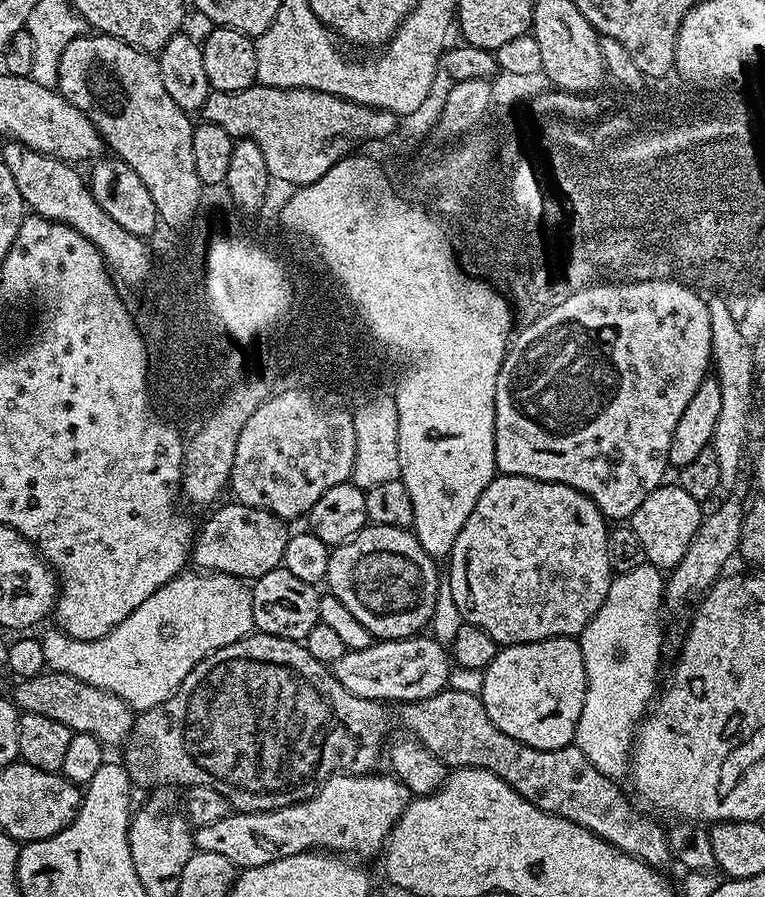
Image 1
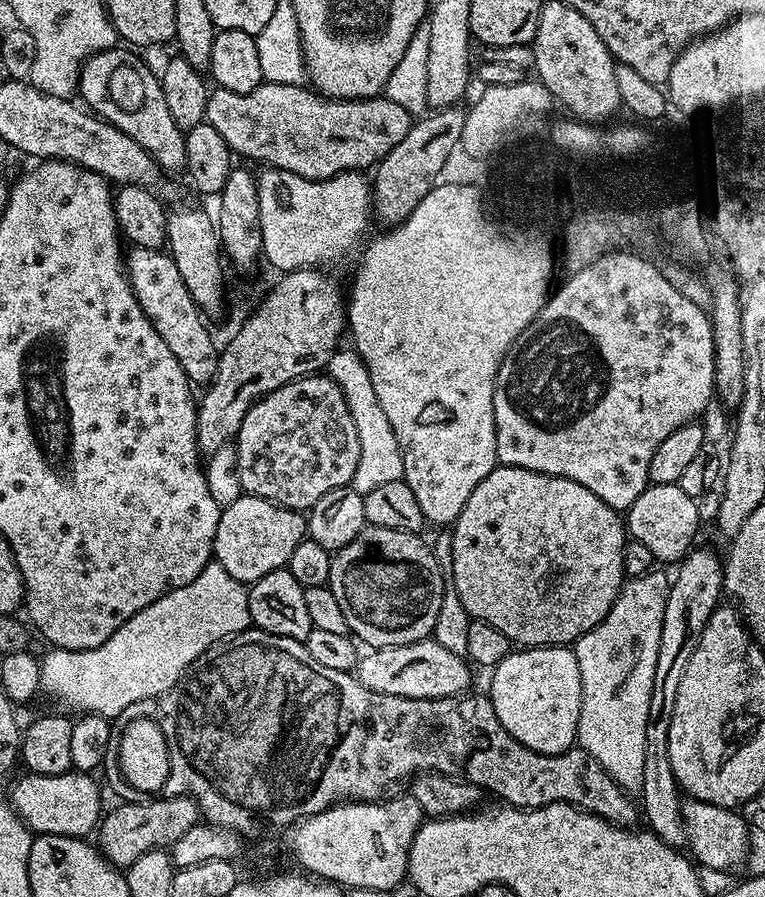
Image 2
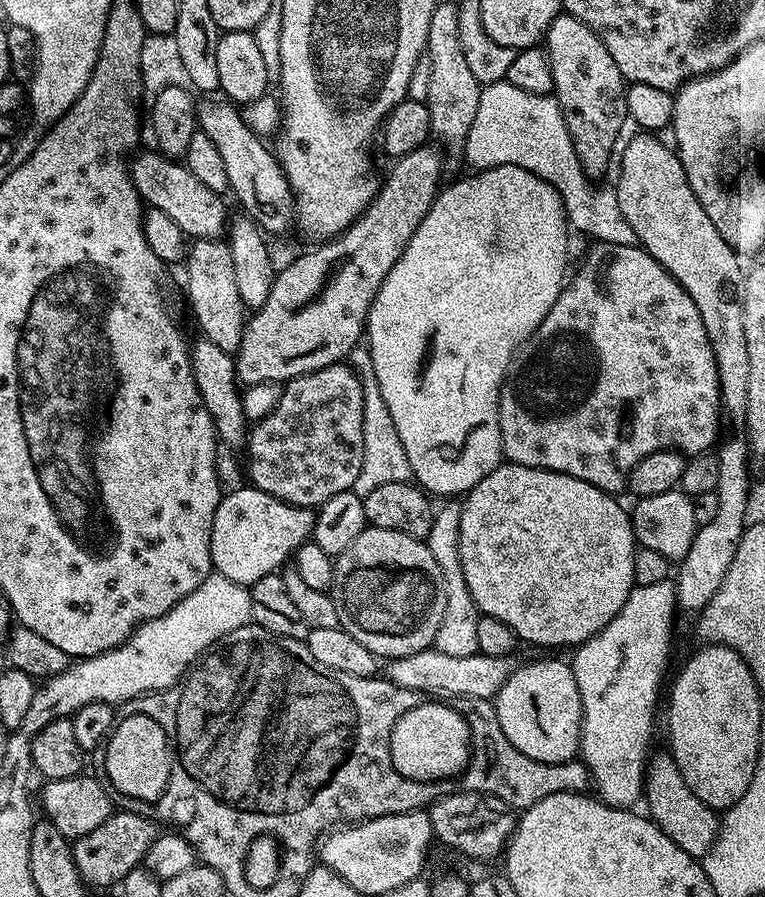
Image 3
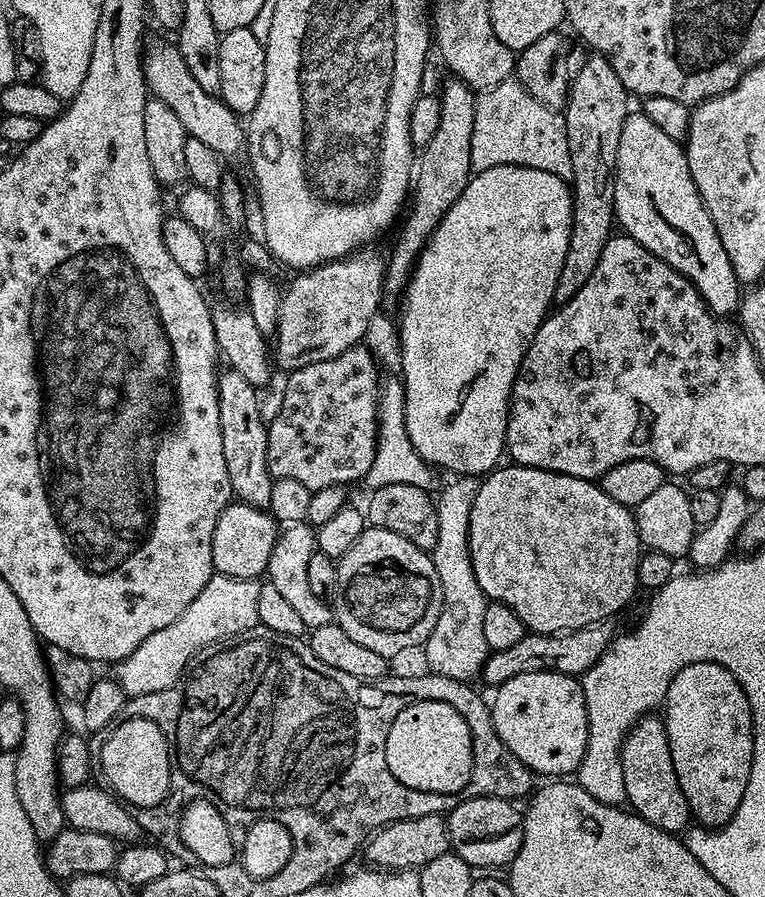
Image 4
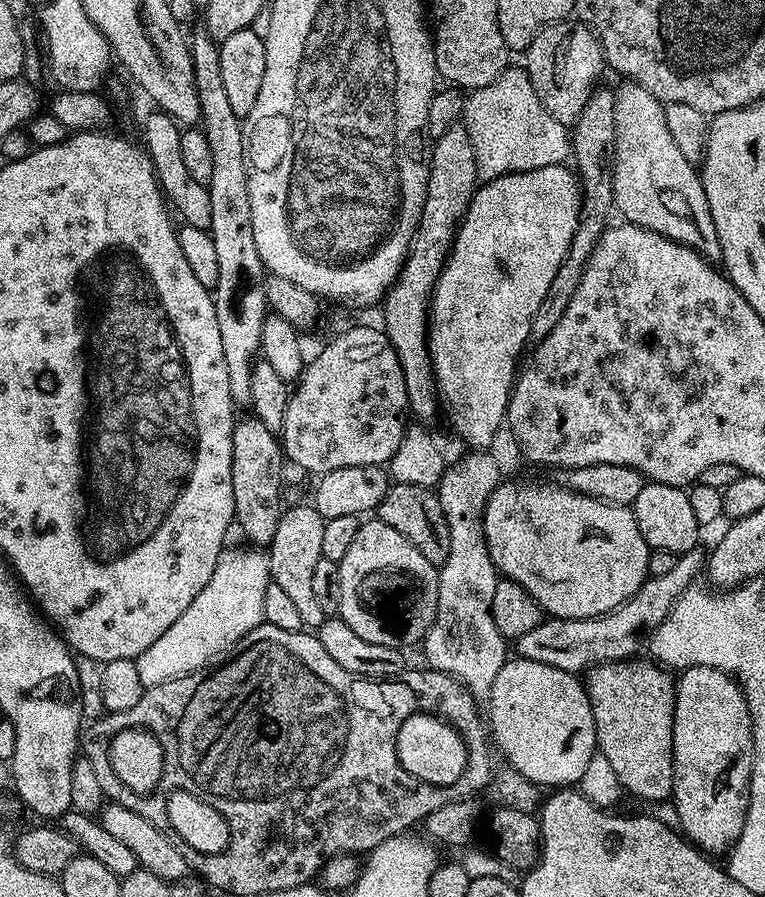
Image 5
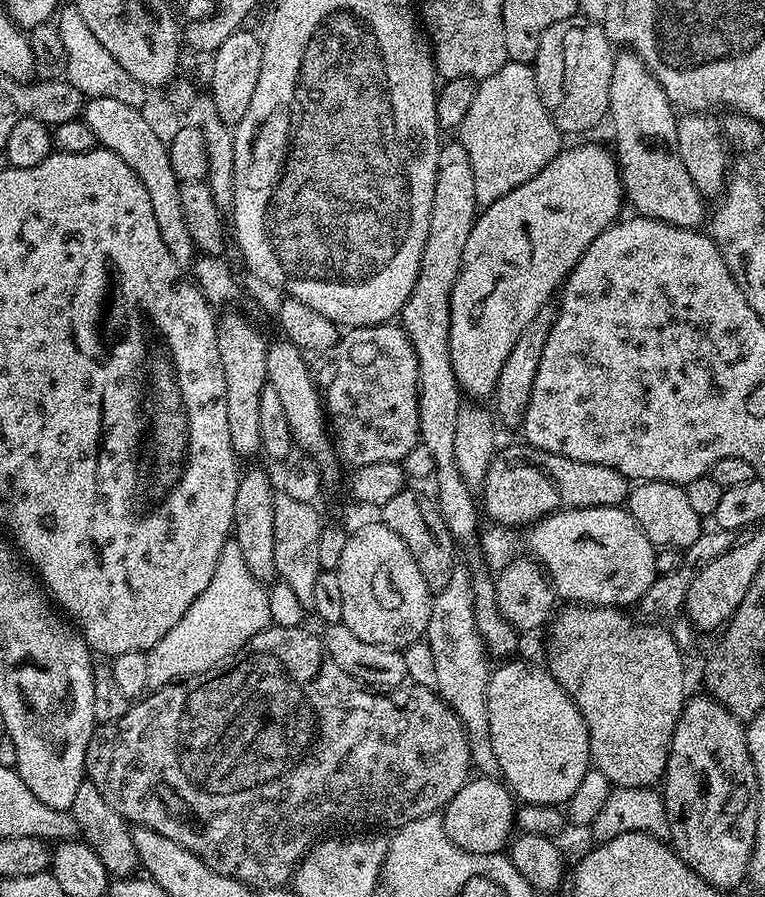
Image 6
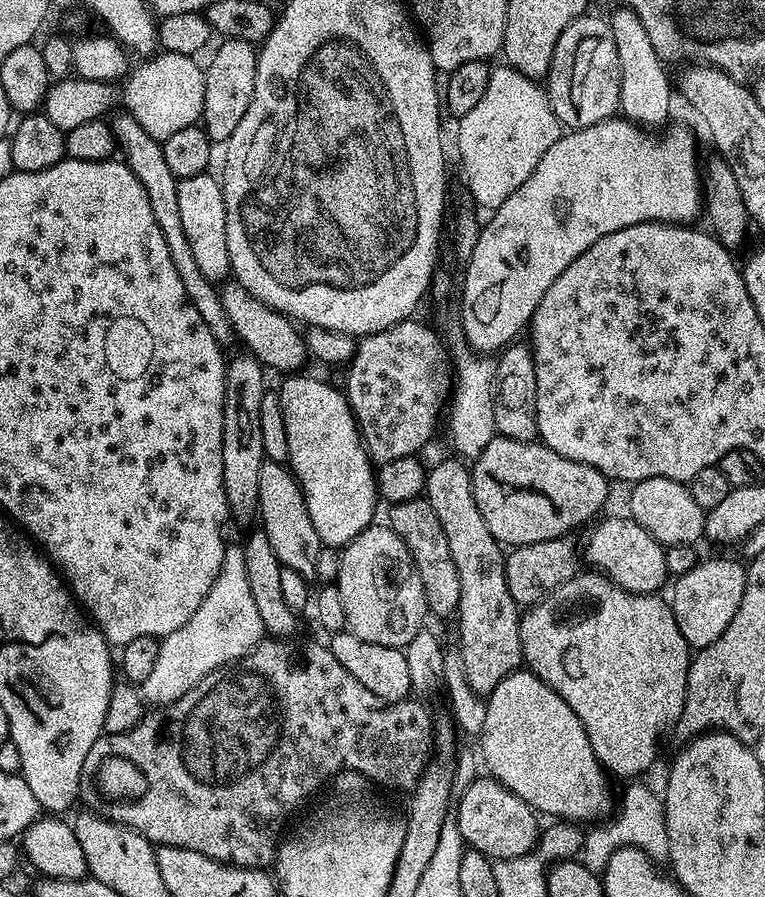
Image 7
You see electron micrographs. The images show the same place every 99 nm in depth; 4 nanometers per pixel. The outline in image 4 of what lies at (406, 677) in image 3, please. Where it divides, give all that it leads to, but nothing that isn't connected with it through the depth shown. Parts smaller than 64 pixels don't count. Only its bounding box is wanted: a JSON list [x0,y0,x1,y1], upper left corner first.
[482,622,614,686]

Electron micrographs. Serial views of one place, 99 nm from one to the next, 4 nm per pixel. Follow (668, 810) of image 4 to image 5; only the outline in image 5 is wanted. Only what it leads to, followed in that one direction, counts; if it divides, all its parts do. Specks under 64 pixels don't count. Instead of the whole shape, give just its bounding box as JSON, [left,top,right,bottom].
[586,658,676,802]

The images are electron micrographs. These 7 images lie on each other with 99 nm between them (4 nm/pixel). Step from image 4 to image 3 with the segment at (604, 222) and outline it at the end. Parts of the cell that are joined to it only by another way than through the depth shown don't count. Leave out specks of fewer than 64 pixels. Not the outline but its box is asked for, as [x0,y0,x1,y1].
[542,14,626,176]

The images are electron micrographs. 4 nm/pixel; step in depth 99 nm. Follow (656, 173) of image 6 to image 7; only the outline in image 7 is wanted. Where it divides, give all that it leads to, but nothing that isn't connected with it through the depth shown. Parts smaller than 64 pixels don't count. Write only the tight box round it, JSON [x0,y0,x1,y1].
[610,7,674,126]

